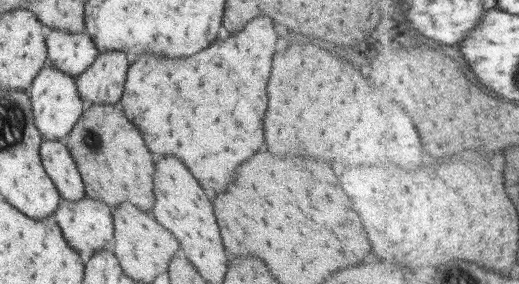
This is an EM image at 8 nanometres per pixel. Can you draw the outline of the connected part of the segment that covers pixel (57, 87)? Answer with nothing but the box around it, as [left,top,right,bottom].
[29,60,83,141]

